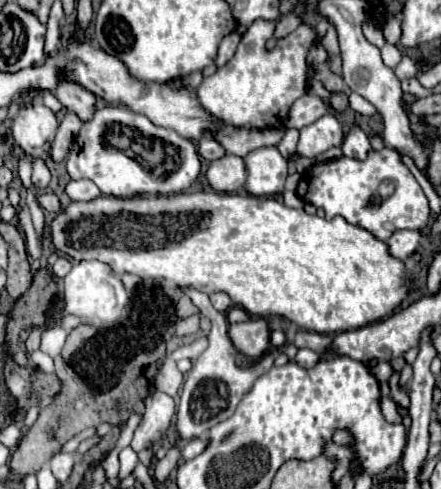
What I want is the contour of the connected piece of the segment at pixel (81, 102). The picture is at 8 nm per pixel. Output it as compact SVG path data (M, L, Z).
M62 82L56 90L56 96L58 100L62 102L62 106L68 110L68 112L74 112L78 114L78 118L82 122L88 122L92 116L94 116L94 110L96 110L96 96L86 92L84 88L80 88L78 84L72 84L72 82Z

